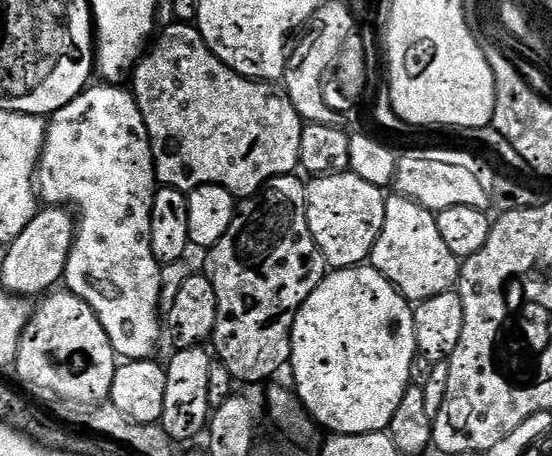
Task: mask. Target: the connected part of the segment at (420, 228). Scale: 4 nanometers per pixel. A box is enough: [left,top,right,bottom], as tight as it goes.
[369,195,460,303]

